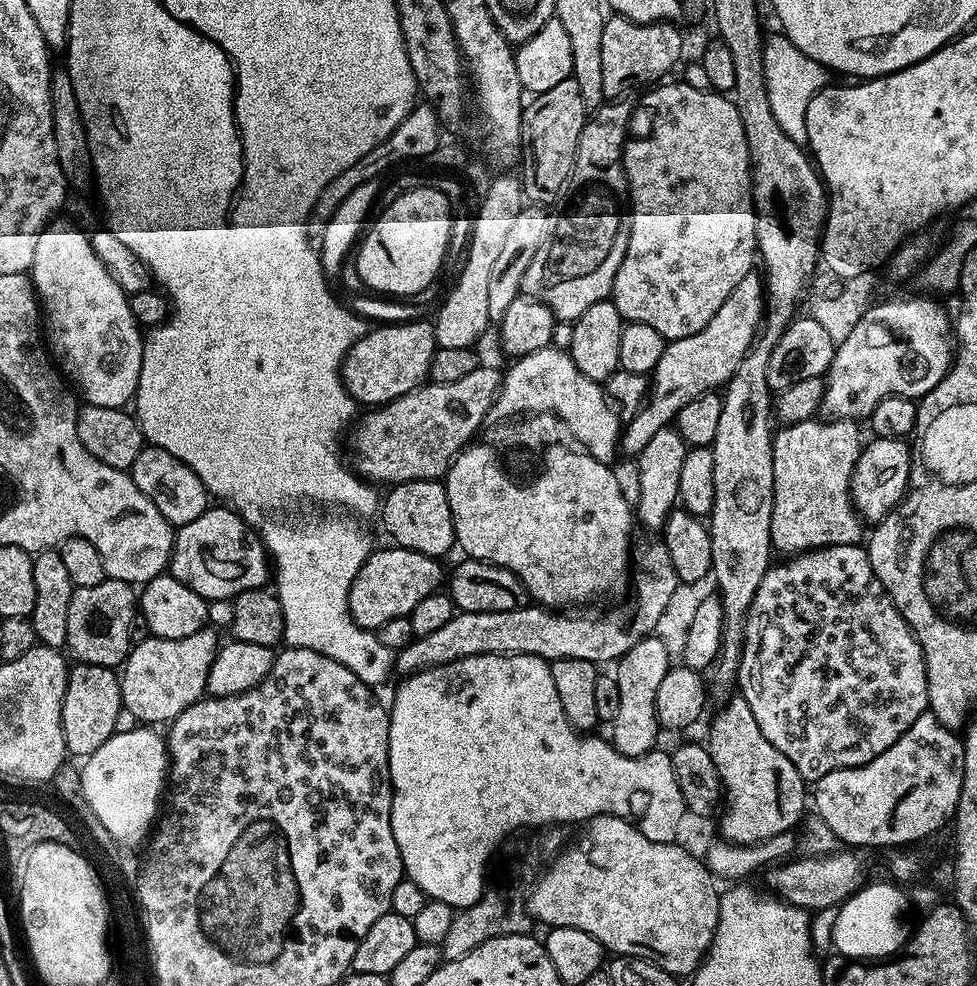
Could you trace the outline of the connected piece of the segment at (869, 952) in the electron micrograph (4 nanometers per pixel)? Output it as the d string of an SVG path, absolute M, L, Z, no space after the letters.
M867 883L837 907L831 938L832 948L838 950L841 957L848 960L889 959L903 949L914 928L914 906L909 893L892 884Z

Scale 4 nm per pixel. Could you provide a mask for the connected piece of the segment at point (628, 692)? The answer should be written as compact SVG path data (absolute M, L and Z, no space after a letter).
M653 634L639 640L625 656L621 656L614 668L618 682L619 709L618 718L610 722L612 736L610 742L622 754L627 756L645 756L656 747L656 736L662 729L656 716L655 698L658 684L665 678L670 667L668 648Z

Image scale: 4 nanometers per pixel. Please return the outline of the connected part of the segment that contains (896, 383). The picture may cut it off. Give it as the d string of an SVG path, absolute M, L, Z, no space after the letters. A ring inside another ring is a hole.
M916 296L913 300L888 300L885 304L873 303L868 312L847 335L846 340L836 345L836 353L832 359L832 364L828 367L826 379L824 381L824 397L820 403L820 412L829 420L855 420L864 422L871 417L874 406L878 406L878 402L882 402L882 398L887 396L910 396L913 398L923 398L930 390L934 390L934 386L938 386L938 382L944 380L944 375L948 373L949 368L954 363L954 344L950 339L950 316L944 313L944 308L936 300L927 300L924 296Z

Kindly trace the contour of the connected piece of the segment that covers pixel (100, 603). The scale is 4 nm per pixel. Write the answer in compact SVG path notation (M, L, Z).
M104 579L98 586L82 586L70 598L70 615L66 618L66 648L81 664L119 669L133 645L130 622L138 614L138 592L121 580Z

